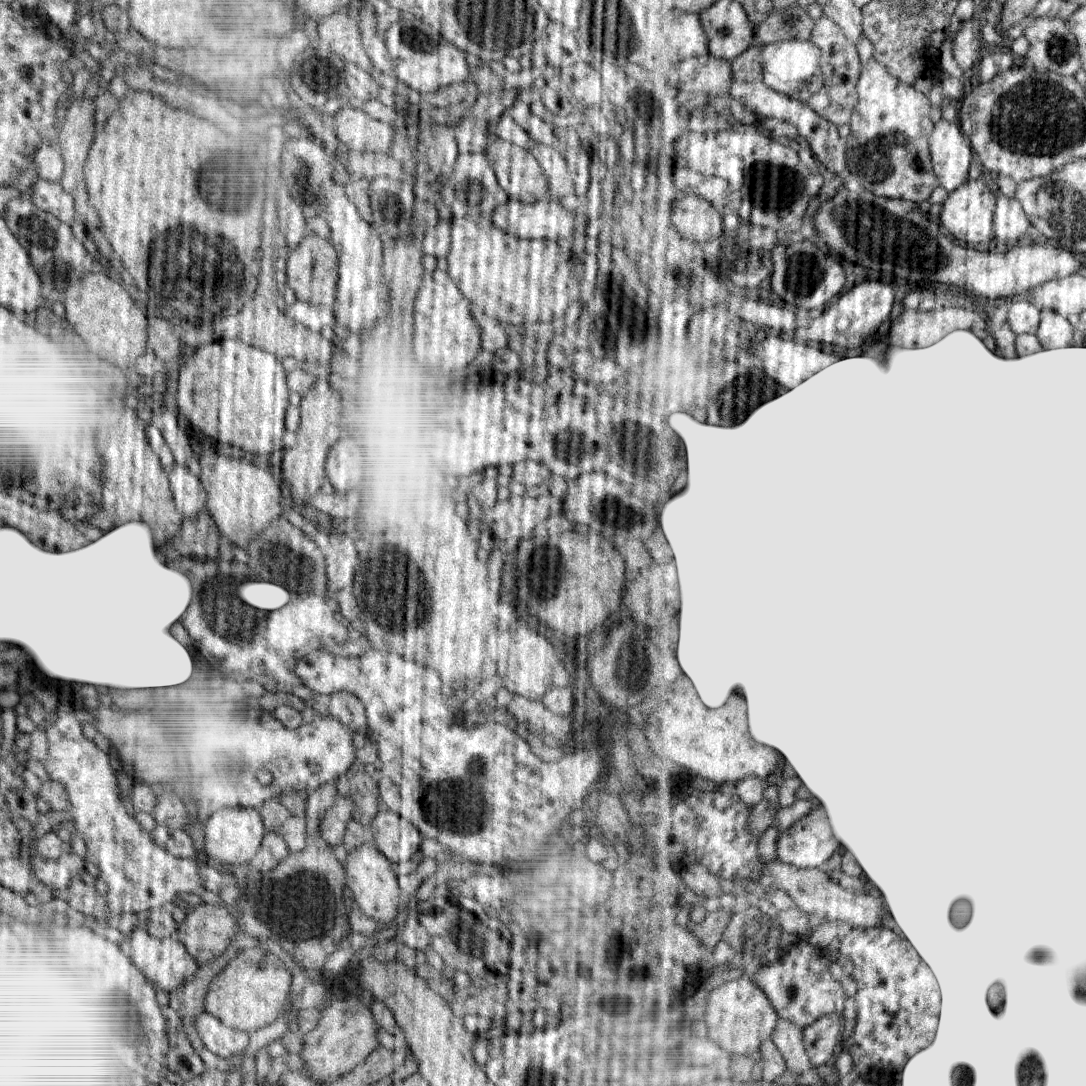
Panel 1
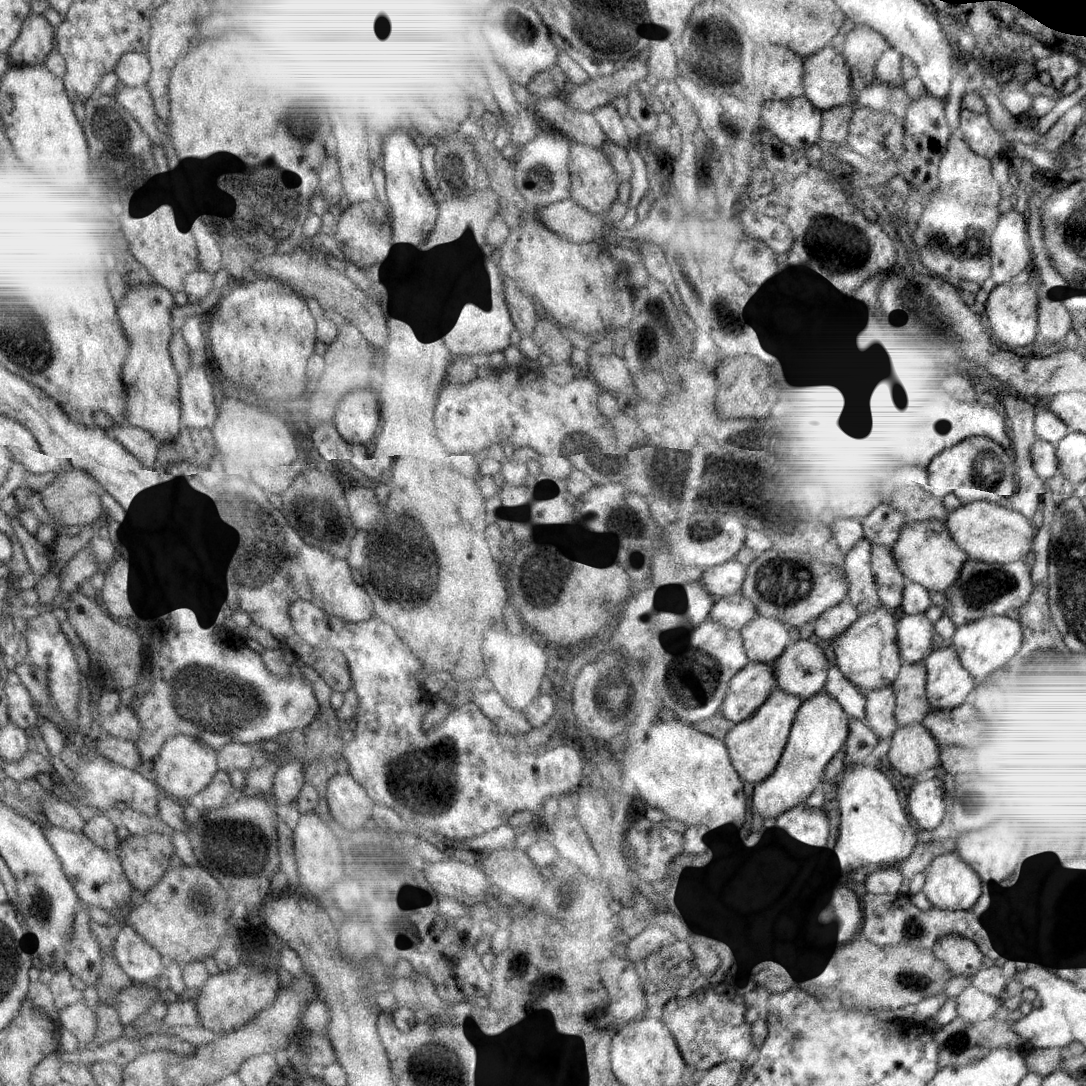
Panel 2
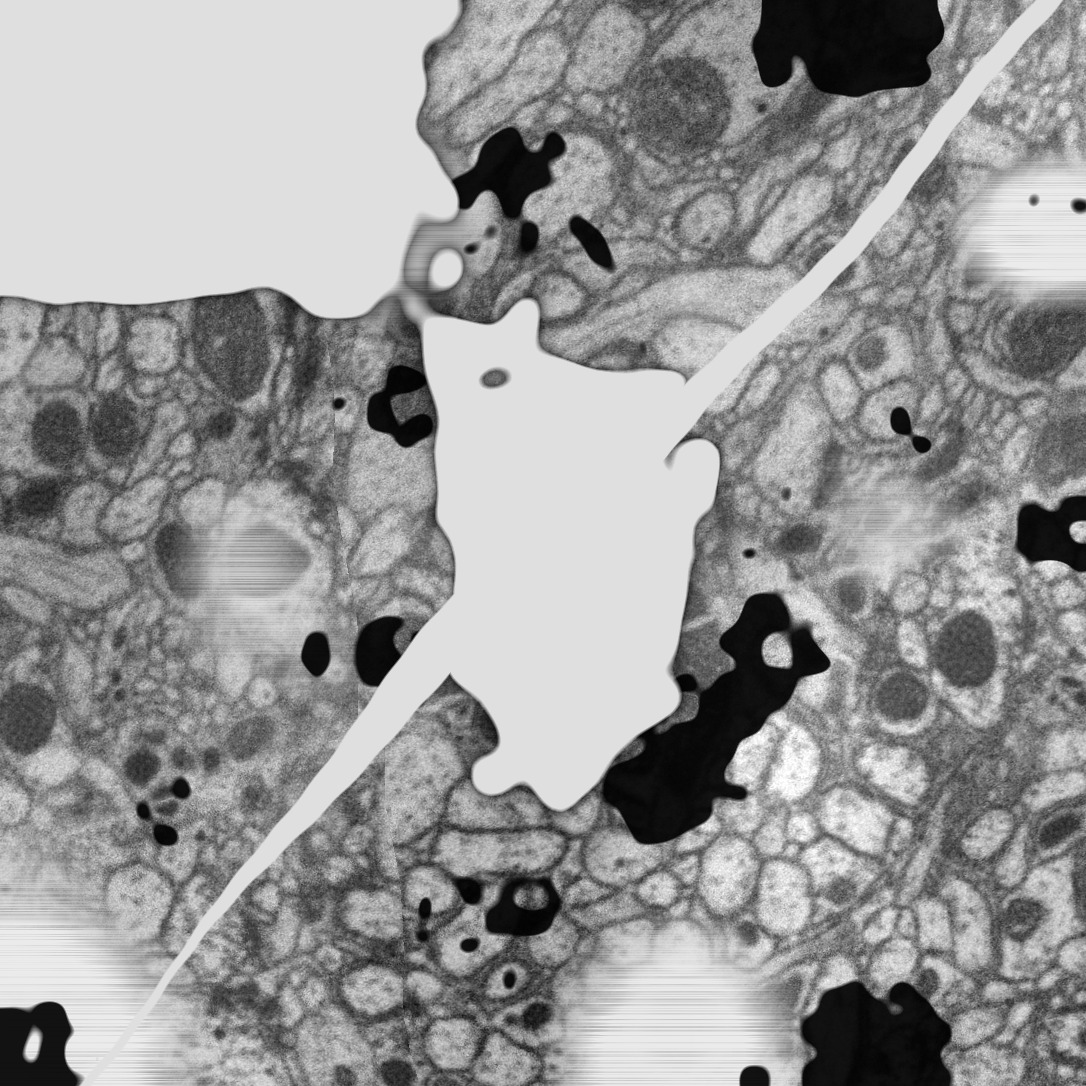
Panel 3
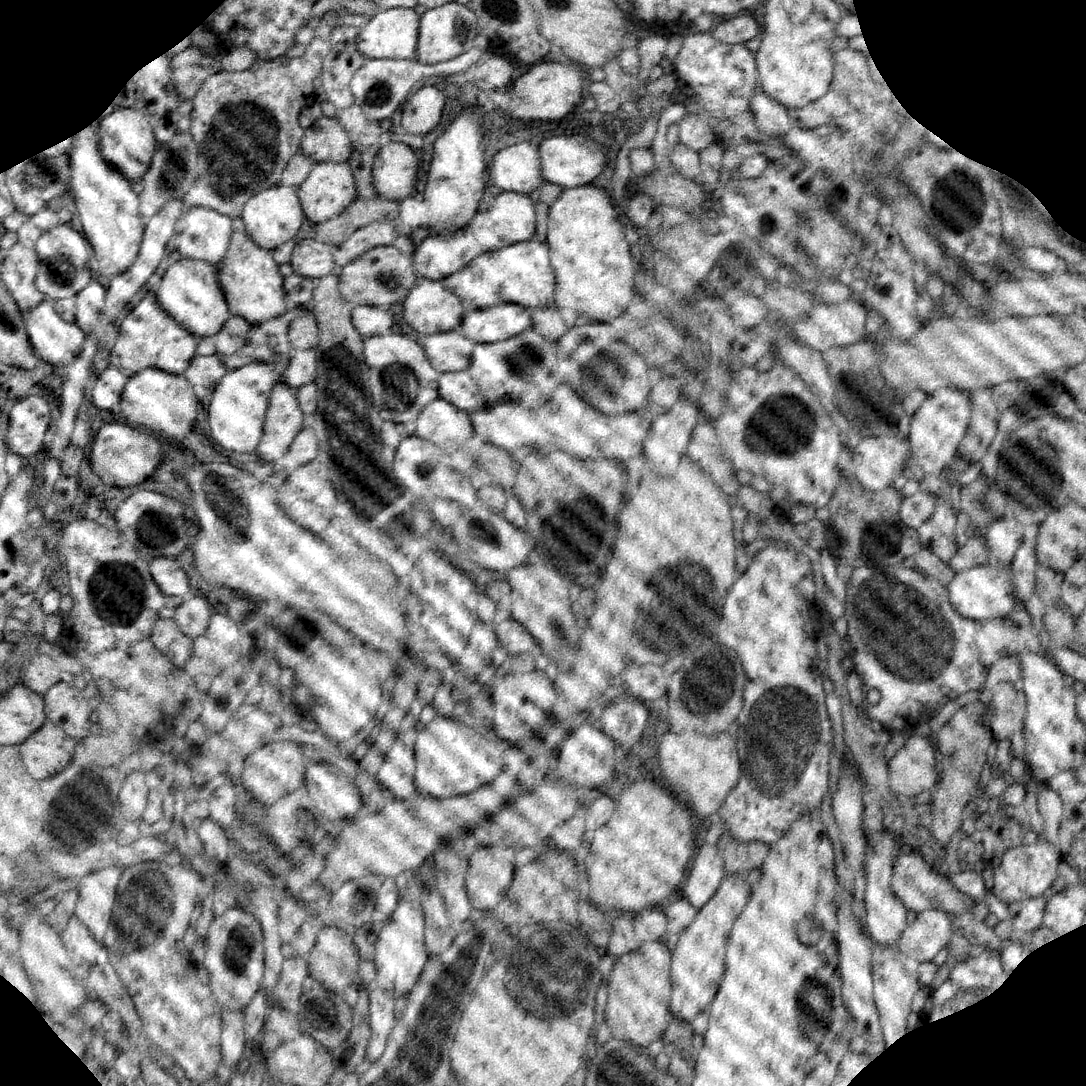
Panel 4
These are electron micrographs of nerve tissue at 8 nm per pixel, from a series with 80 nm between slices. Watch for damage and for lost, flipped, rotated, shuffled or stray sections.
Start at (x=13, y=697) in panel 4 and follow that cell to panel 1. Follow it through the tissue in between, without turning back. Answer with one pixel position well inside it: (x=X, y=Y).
(x=730, y=33)

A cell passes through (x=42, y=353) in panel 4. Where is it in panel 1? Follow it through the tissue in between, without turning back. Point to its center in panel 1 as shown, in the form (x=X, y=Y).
(x=1077, y=294)

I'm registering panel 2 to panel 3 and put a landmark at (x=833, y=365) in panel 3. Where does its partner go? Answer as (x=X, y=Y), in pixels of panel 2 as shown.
(x=529, y=212)

